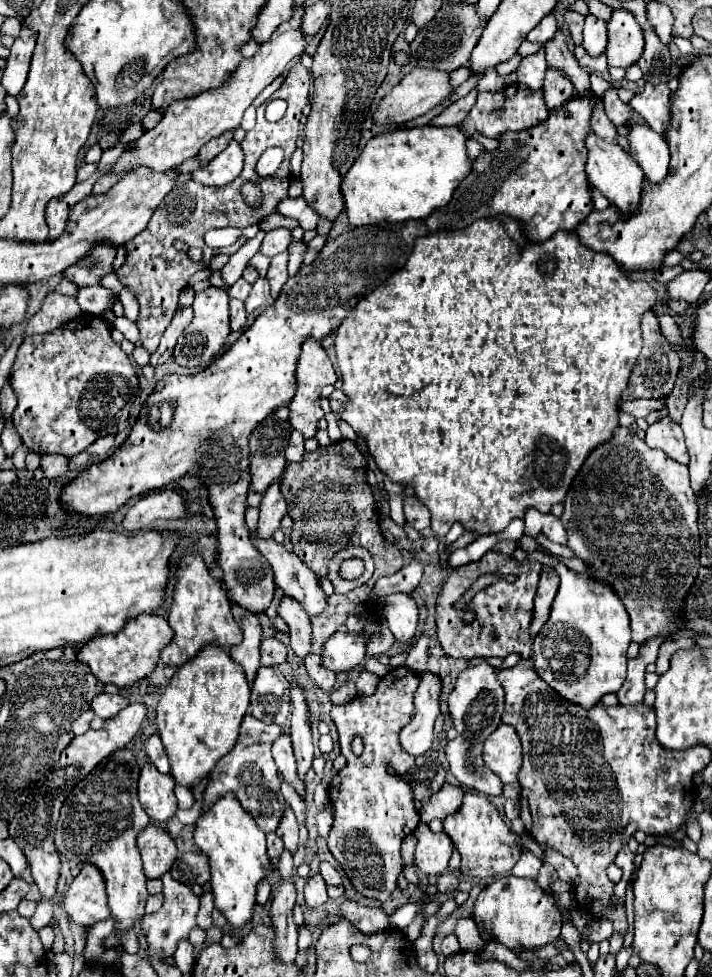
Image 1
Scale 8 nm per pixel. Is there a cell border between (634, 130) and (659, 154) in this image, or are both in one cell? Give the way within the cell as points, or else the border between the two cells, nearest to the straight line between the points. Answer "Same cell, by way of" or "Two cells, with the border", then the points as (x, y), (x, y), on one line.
Same cell, by way of (651, 140)

